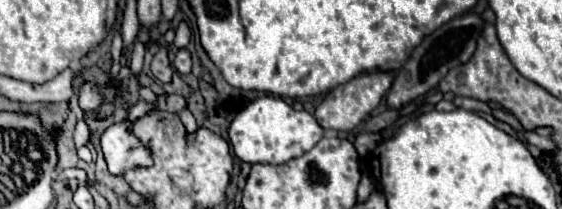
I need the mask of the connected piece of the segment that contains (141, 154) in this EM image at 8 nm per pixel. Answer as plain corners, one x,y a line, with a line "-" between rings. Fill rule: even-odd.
129,122
113,124
101,136
101,148
109,166
109,172
123,174
135,166
149,166
149,150
131,134

